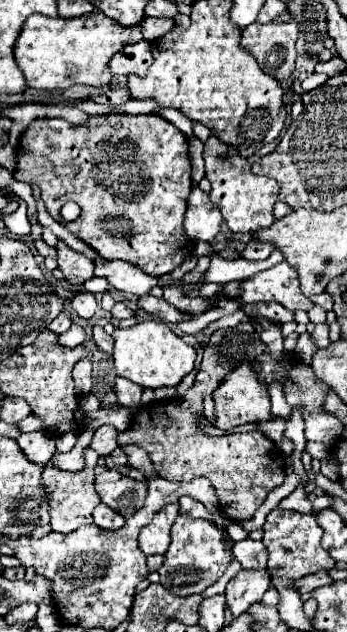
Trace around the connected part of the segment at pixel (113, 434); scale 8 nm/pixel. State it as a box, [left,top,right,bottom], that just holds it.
[91,425,119,457]

